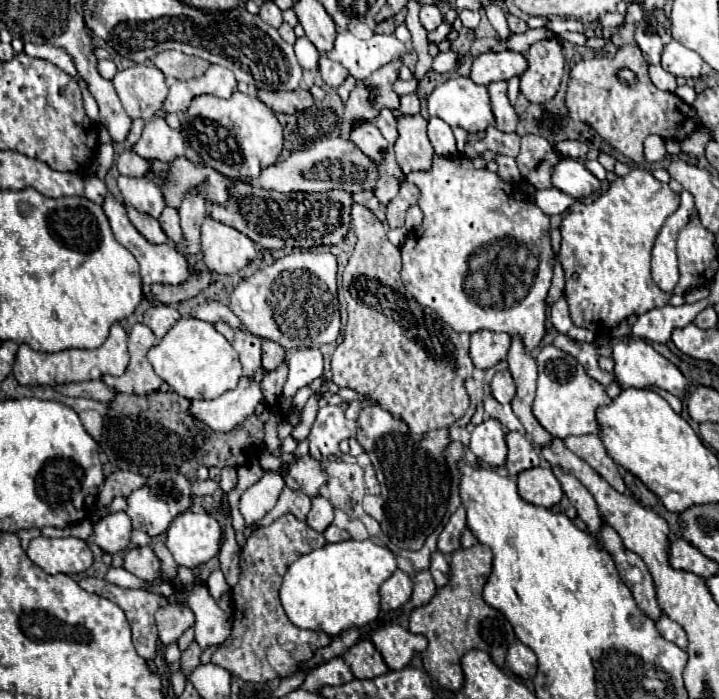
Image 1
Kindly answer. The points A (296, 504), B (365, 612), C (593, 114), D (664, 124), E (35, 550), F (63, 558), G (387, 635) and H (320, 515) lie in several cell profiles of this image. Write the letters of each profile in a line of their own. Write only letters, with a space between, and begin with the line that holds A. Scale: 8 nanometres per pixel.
A
B
C D
E F
G
H

